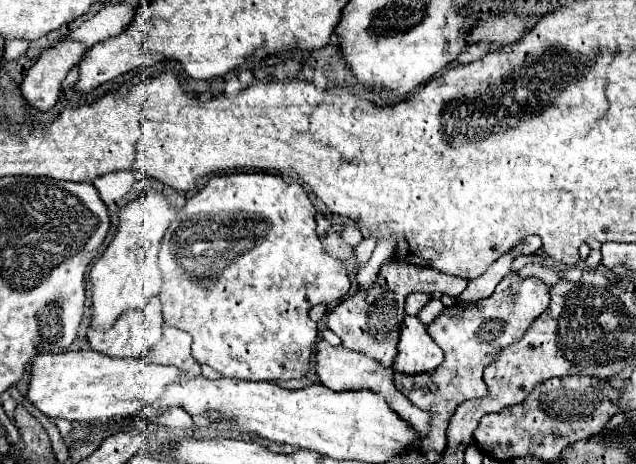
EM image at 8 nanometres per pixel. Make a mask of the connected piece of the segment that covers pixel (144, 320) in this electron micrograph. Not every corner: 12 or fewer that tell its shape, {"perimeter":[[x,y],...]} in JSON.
{"perimeter":[[161,303],[127,311],[87,341],[109,357],[145,359],[161,339]]}

